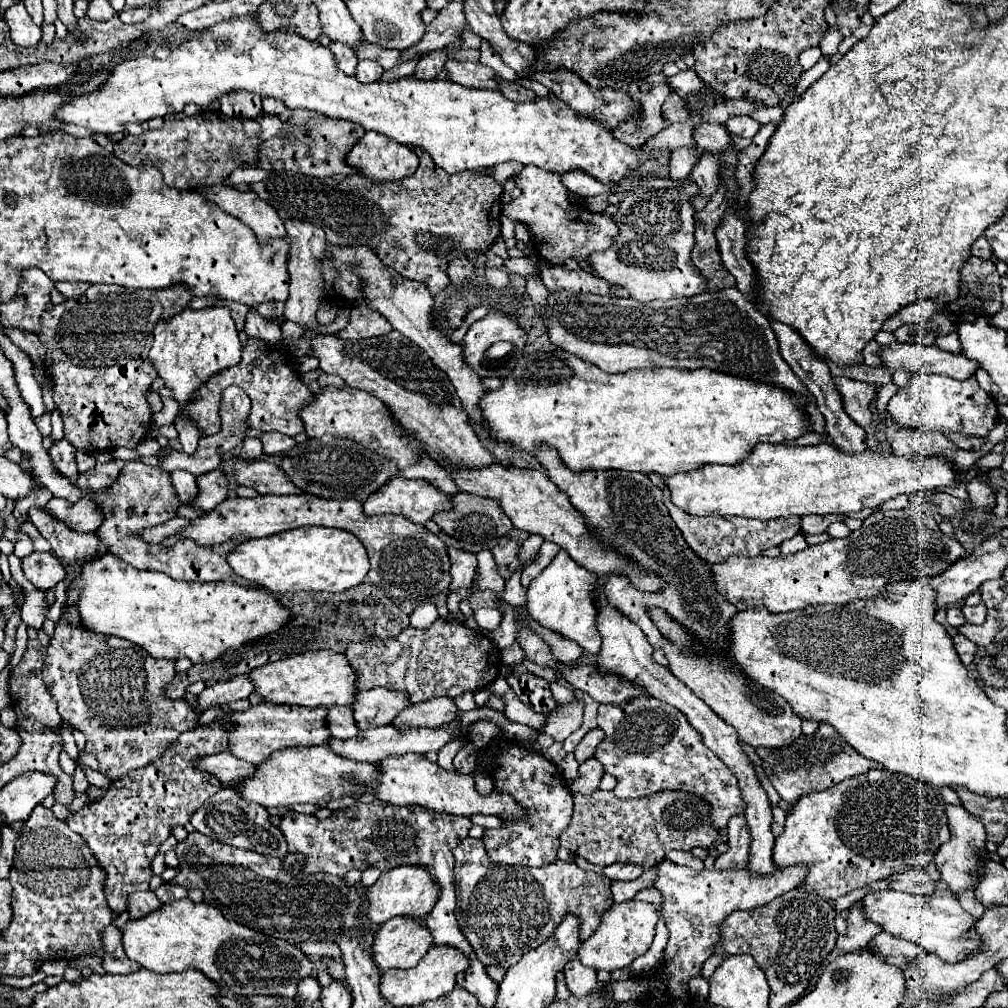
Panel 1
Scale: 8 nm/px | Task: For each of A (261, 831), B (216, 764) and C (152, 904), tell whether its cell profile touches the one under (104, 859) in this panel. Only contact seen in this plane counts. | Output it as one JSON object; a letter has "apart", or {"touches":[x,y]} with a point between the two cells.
{"A":{"touches":[204,802]},"B":{"touches":[207,770]},"C":{"touches":[132,894]}}

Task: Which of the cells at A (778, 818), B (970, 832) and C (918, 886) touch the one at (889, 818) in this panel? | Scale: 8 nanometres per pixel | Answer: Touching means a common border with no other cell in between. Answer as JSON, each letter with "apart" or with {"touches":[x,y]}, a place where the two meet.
{"A":{"touches":[783,826]},"B":{"touches":[948,829]},"C":{"touches":[904,870]}}

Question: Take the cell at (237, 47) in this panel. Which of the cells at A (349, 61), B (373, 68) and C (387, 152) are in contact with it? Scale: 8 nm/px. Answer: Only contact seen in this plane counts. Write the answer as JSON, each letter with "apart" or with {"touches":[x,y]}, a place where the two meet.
{"A":{"touches":[337,65]},"B":{"touches":[365,82]},"C":{"touches":[389,137]}}

